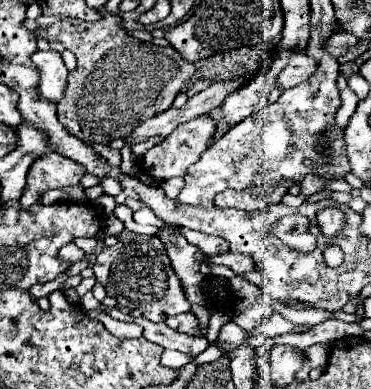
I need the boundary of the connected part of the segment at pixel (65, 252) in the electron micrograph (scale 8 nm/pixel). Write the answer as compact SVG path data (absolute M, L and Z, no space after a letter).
M68 244L66 248L62 248L62 250L60 250L60 258L62 258L62 260L66 260L66 262L70 262L70 264L74 264L74 262L82 260L82 256L84 256L84 252L82 252L76 244Z

